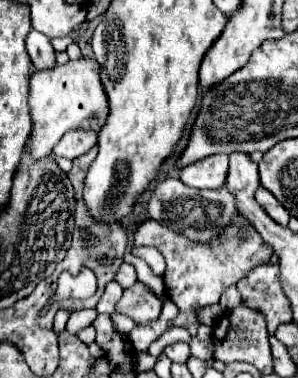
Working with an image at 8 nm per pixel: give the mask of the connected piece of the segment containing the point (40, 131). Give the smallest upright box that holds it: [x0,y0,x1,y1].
[28,59,108,161]

